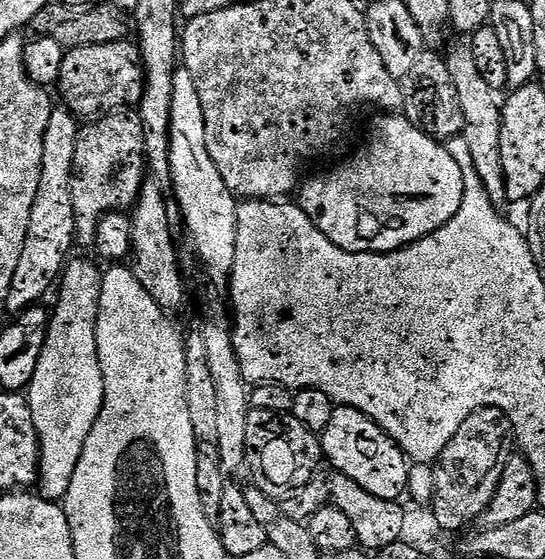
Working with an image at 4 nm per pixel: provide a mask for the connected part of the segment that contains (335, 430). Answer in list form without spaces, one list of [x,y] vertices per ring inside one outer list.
[[[347,407],[331,410],[328,425],[322,430],[322,453],[335,472],[346,475],[358,487],[383,501],[401,500],[410,484],[410,462],[399,445],[378,428],[362,411]]]

